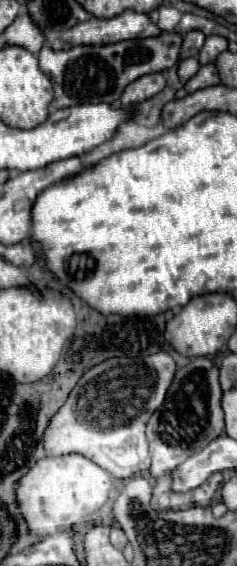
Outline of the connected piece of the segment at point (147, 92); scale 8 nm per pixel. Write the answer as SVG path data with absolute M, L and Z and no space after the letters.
M147 74L137 78L135 82L131 82L123 96L121 96L121 104L123 106L131 106L131 104L139 104L143 100L149 100L151 96L159 94L165 88L165 76L163 74Z

